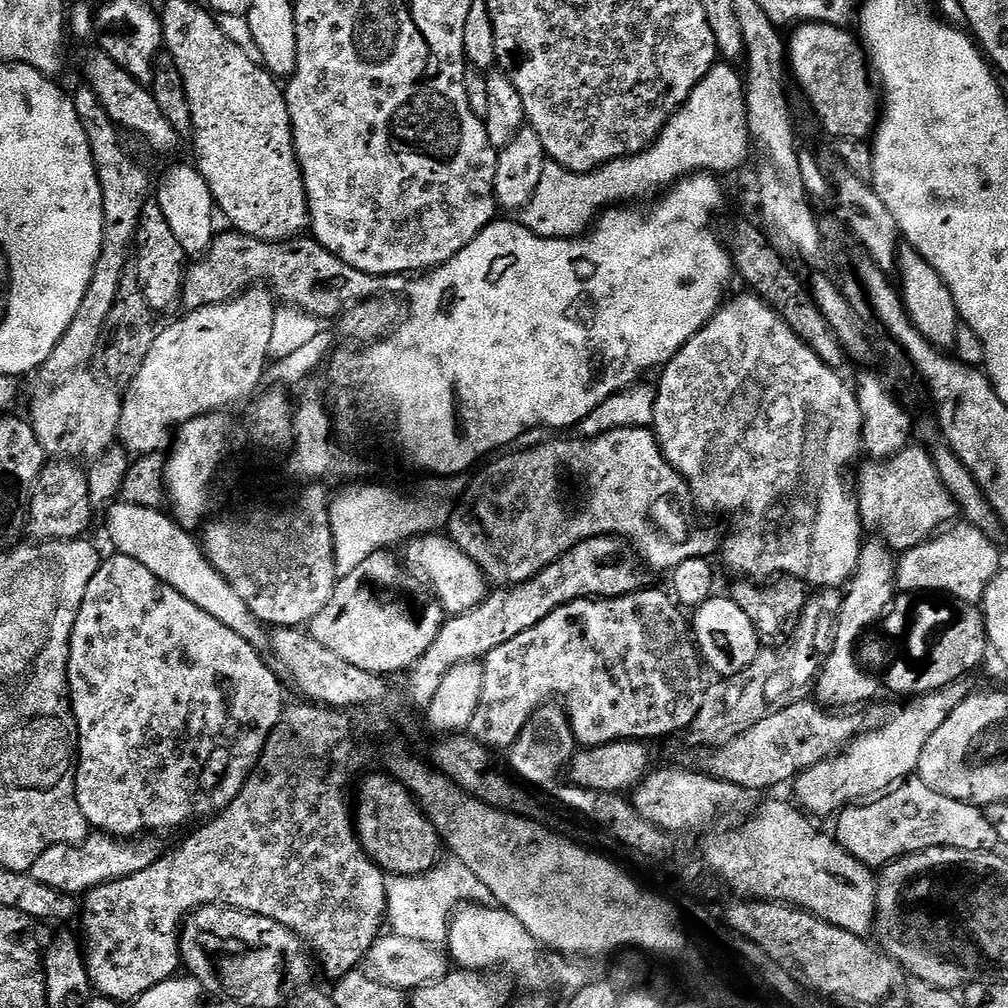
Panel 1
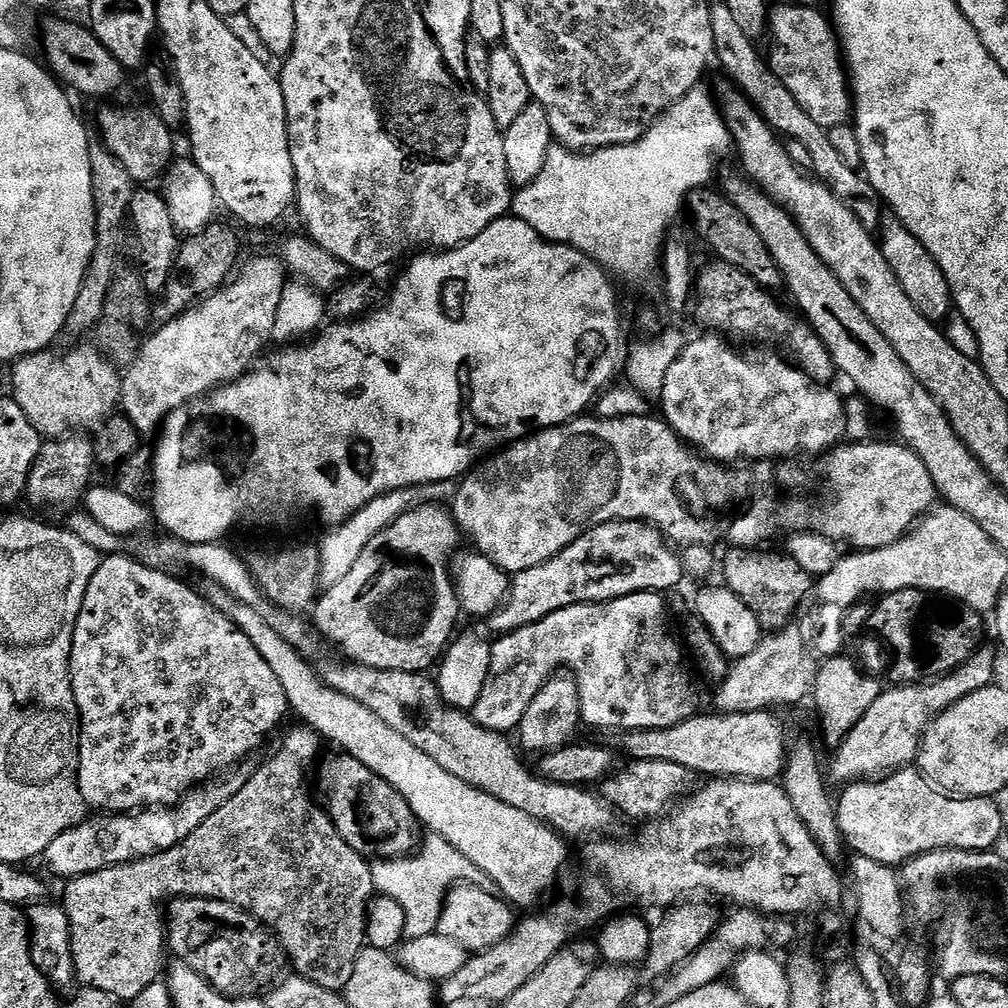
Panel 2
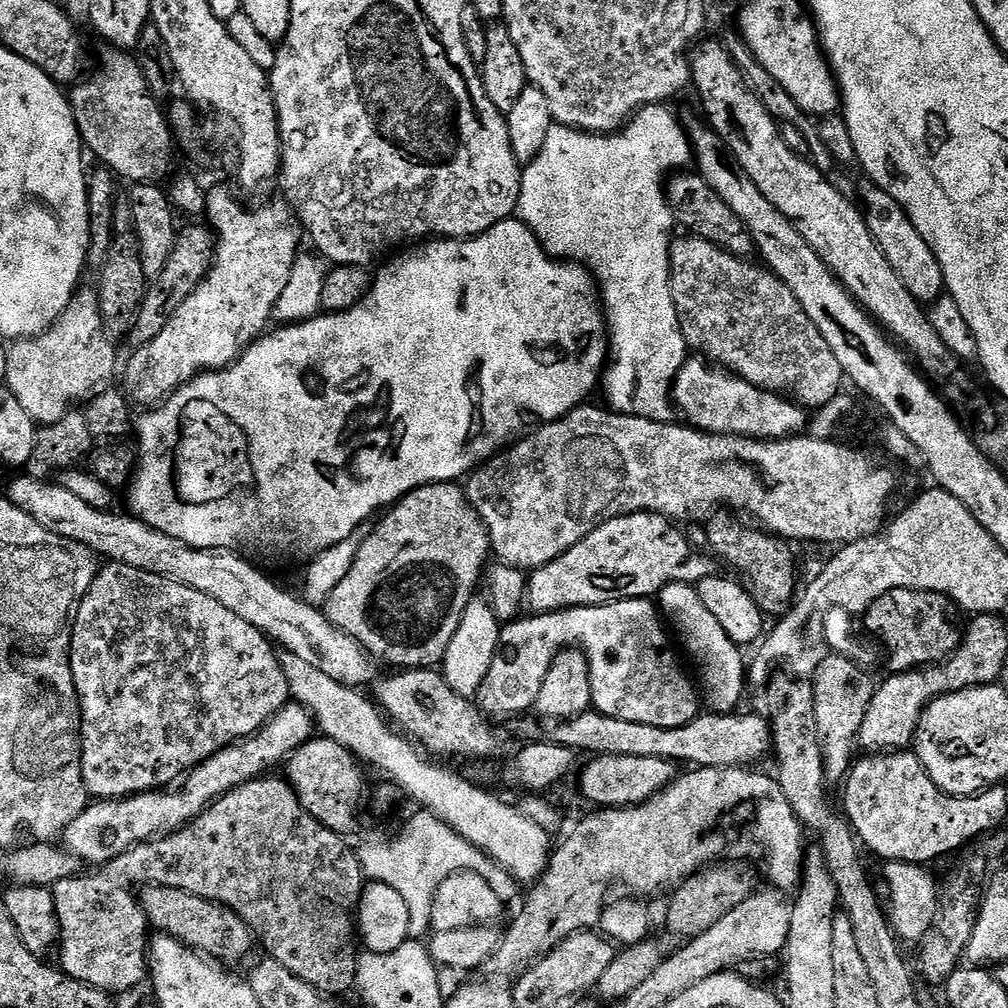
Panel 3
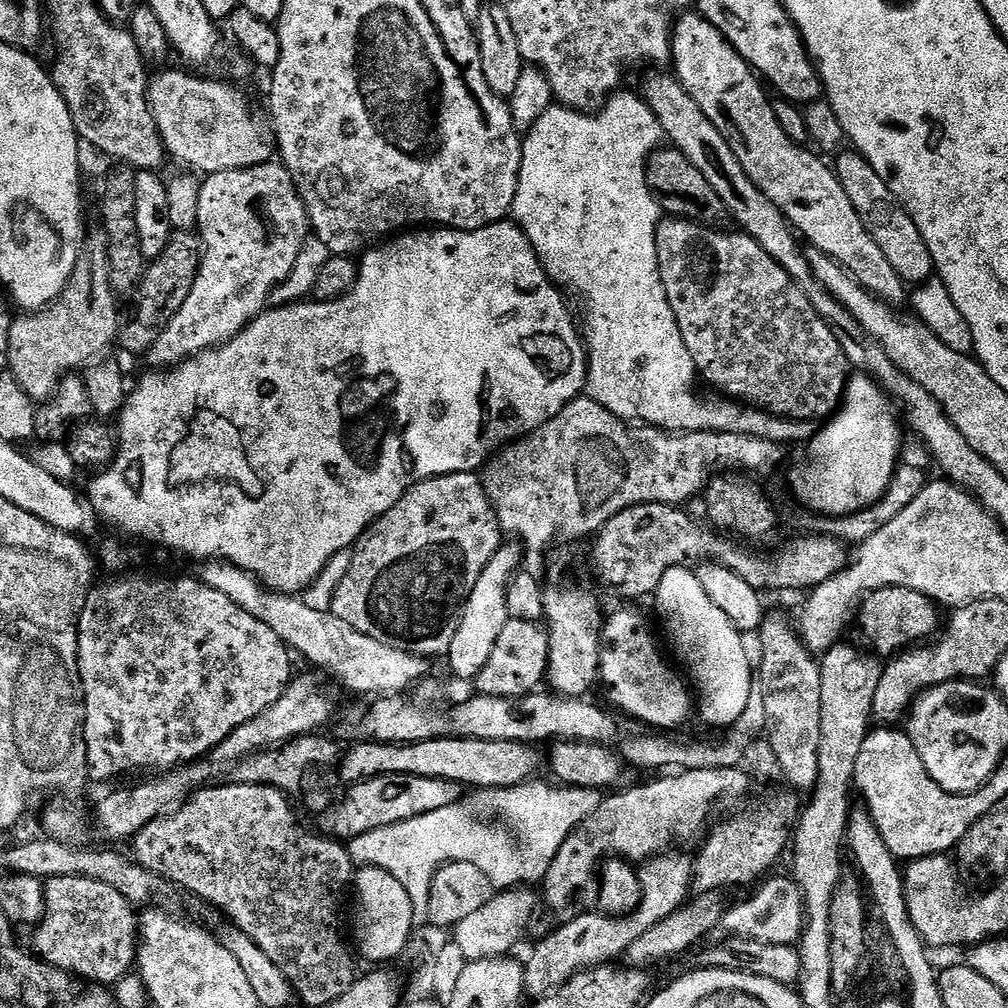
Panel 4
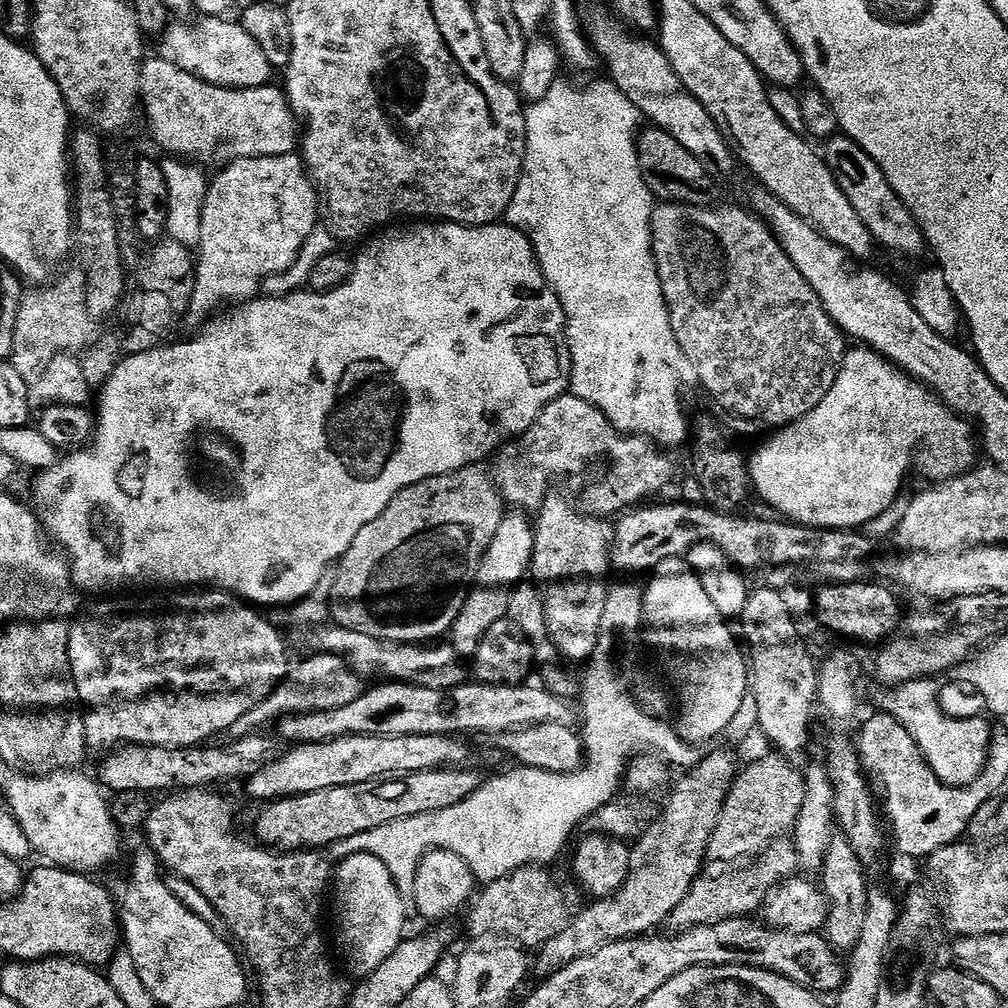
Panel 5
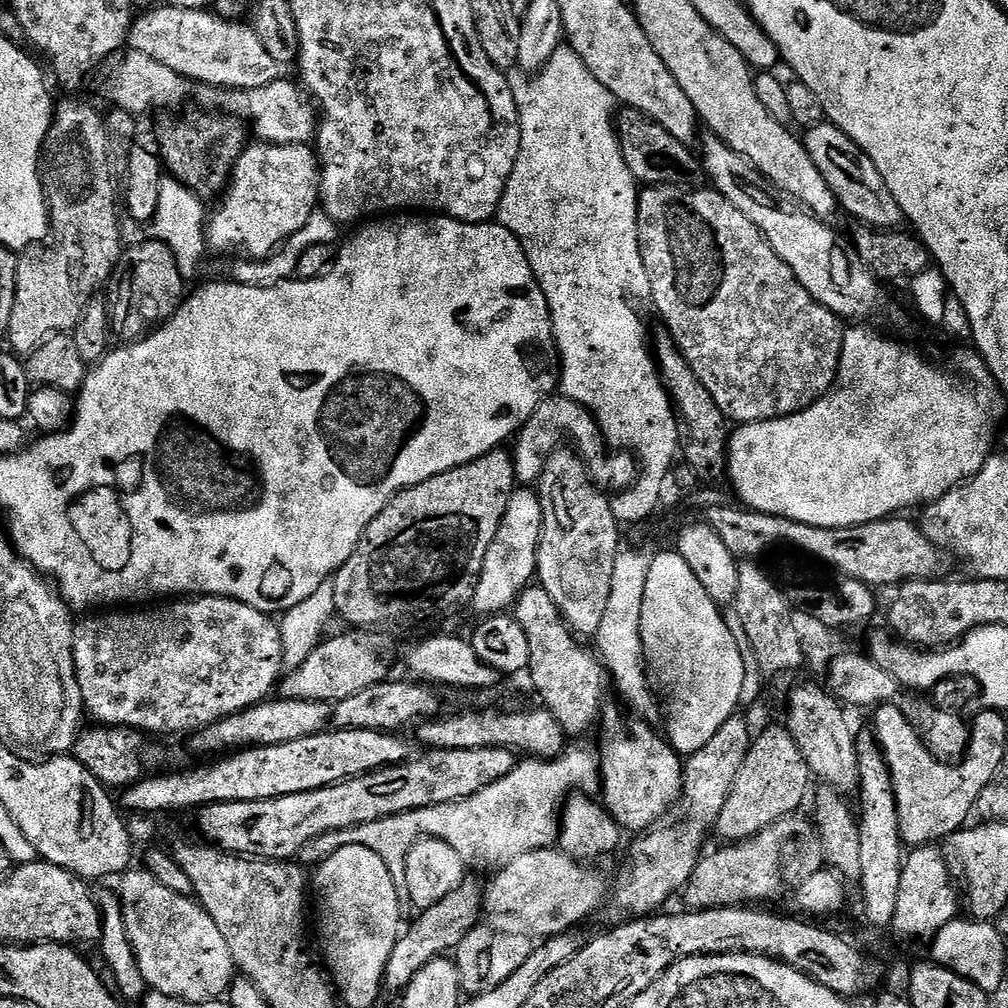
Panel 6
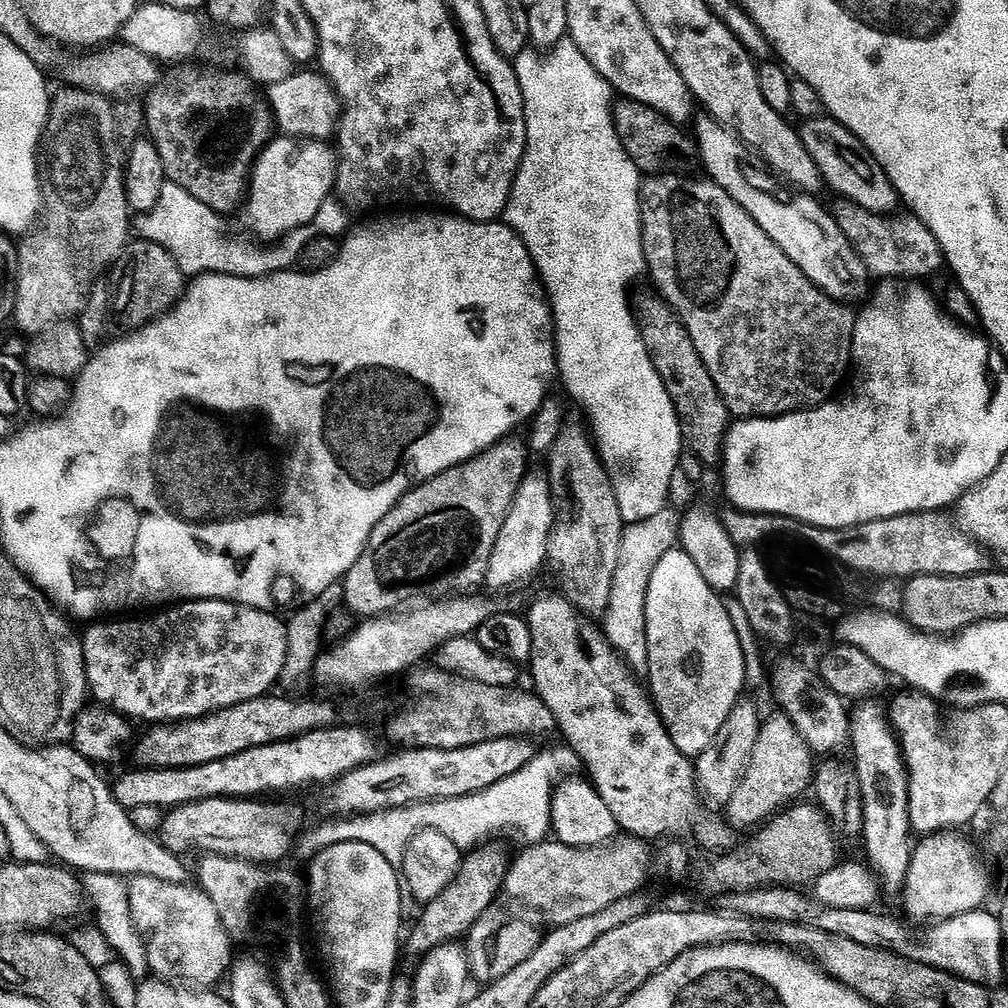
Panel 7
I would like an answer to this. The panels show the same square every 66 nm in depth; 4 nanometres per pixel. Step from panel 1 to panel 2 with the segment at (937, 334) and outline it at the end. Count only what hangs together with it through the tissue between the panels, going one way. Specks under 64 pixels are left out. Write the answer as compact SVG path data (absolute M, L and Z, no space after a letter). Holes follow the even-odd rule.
M888 214L881 219L878 229L878 243L886 262L890 262L890 270L894 270L894 278L898 278L902 290L906 290L906 298L918 306L918 314L933 322L941 322L953 311L952 291L946 282L946 274L942 274L942 266L934 262L930 250L906 230L898 217Z

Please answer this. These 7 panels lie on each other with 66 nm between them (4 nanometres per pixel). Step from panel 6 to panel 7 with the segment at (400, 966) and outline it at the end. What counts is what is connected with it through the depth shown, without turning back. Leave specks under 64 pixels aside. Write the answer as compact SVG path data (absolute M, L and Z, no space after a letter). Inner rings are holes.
M481 846L475 850L469 851L463 857L458 874L454 878L454 882L450 882L450 886L446 886L446 890L442 890L442 894L438 894L438 898L434 898L429 904L423 905L420 921L412 928L412 937L407 937L406 948L412 952L420 952L419 954L427 954L440 948L443 944L451 944L459 941L461 938L467 937L472 927L481 923L485 919L484 915L488 912L488 907L496 900L496 895L502 892L505 887L505 880L510 867L510 856L504 852L495 852L490 846Z

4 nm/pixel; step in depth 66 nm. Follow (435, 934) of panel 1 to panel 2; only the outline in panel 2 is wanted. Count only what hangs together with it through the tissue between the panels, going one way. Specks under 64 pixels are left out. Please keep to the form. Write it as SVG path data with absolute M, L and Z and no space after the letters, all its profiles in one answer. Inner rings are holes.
M433 835L423 841L419 850L407 856L394 860L377 859L372 864L372 877L379 895L388 896L398 902L398 906L402 906L405 914L404 935L410 940L426 938L436 932L444 900L453 888L465 882L475 888L488 888L490 884L488 876L478 866L474 866L466 854L454 850L446 838Z

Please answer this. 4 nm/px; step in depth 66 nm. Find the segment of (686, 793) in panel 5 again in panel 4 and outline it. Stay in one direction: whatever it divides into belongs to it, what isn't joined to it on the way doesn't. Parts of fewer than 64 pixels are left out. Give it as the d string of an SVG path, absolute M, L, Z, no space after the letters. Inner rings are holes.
M672 850L654 856L639 865L642 896L640 905L629 916L606 916L599 910L584 912L578 918L563 921L545 940L538 941L528 960L523 961L525 993L532 998L549 996L579 972L619 961L619 956L621 959L628 948L634 946L634 942L638 942L646 930L650 930L650 926L658 926L658 922L670 918L679 908L685 907L689 899L688 892L693 889L693 857L679 856L676 852L679 851Z

